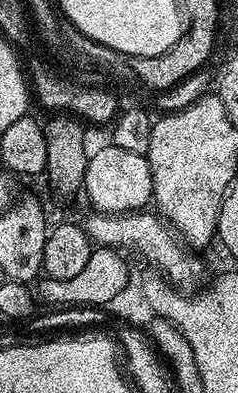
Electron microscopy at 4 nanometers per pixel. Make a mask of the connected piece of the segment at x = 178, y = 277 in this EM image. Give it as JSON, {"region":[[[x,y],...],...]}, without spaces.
{"region":[[[97,211],[92,215],[94,217],[83,221],[83,228],[94,246],[118,251],[130,249],[133,253],[142,253],[151,264],[157,265],[158,274],[163,275],[170,285],[182,291],[192,290],[206,280],[205,265],[197,258],[200,256],[194,255],[184,244],[179,243],[173,230],[156,212],[138,211],[114,215]]]}

